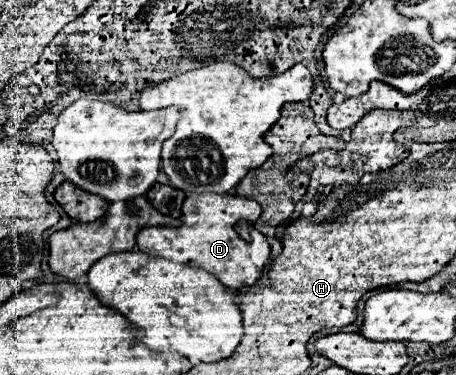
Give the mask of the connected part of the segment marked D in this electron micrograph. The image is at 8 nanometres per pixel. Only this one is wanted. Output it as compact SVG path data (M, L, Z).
M187 193L187 199L183 203L183 225L145 227L141 229L141 233L137 233L137 247L151 257L161 257L189 267L205 269L233 291L247 289L265 271L271 251L263 233L255 231L255 237L247 243L237 235L235 225L241 219L255 221L259 215L261 205L247 197L231 193Z

